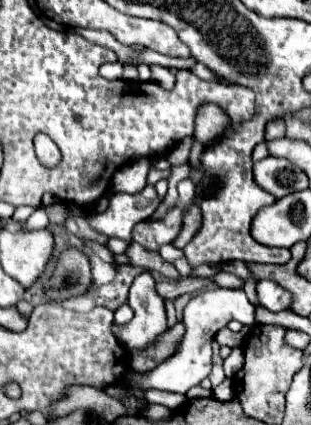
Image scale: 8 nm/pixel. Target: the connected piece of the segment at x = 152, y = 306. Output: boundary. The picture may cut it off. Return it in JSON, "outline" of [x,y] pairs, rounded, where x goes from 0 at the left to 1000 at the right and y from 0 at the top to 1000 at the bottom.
{"outline":[[[457,640],[431,654],[412,692],[412,715],[431,729],[431,748],[392,767],[360,767],[360,786],[405,814],[405,824],[463,824],[508,805],[514,786],[540,776],[527,706],[502,687],[502,664],[482,640]]]}

